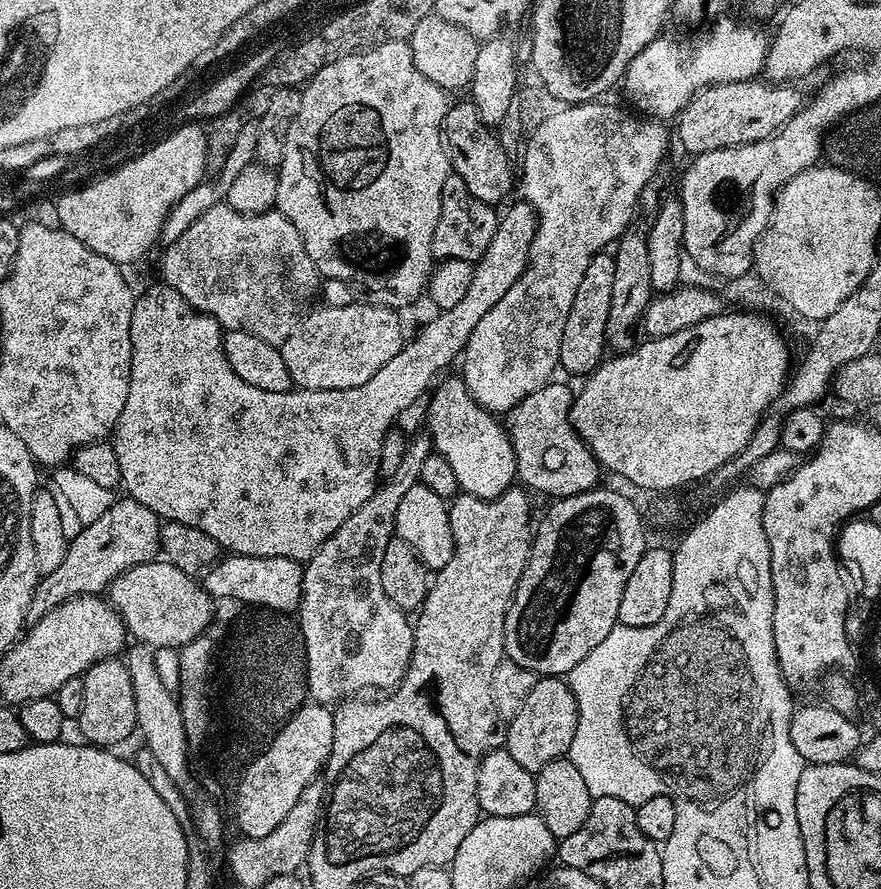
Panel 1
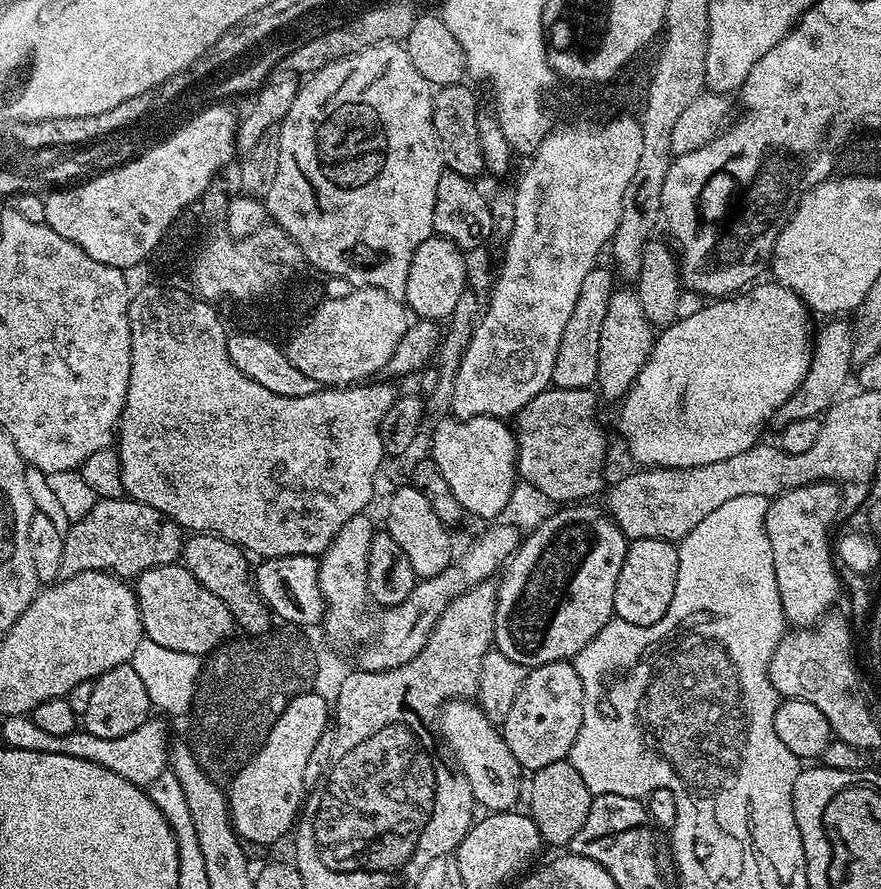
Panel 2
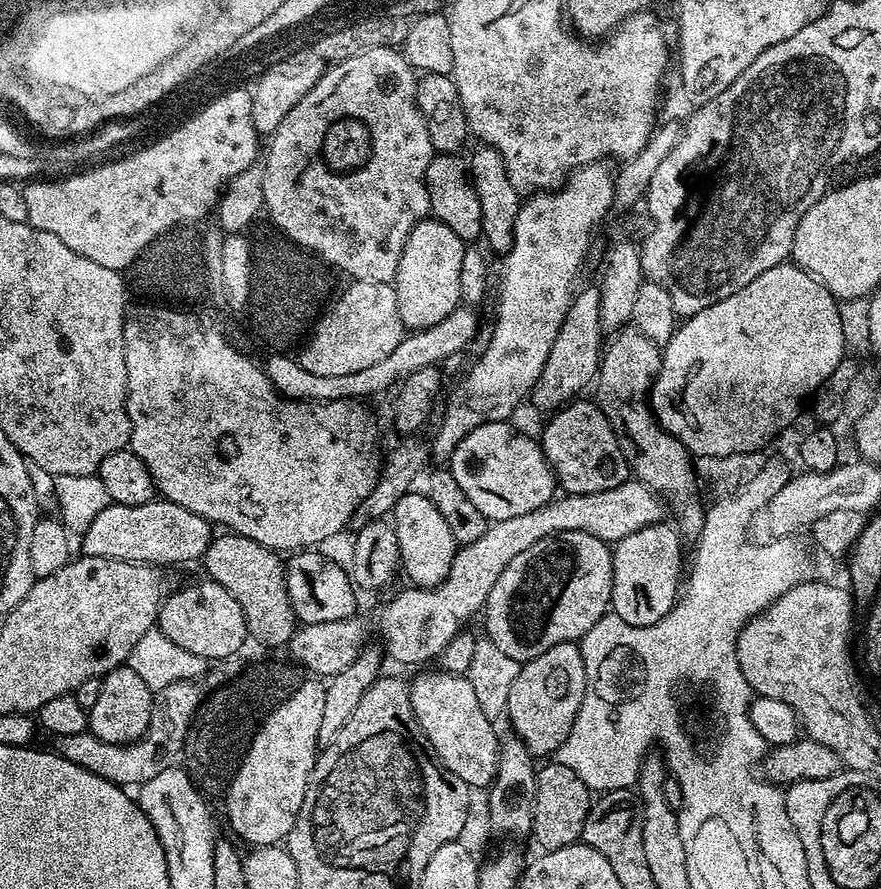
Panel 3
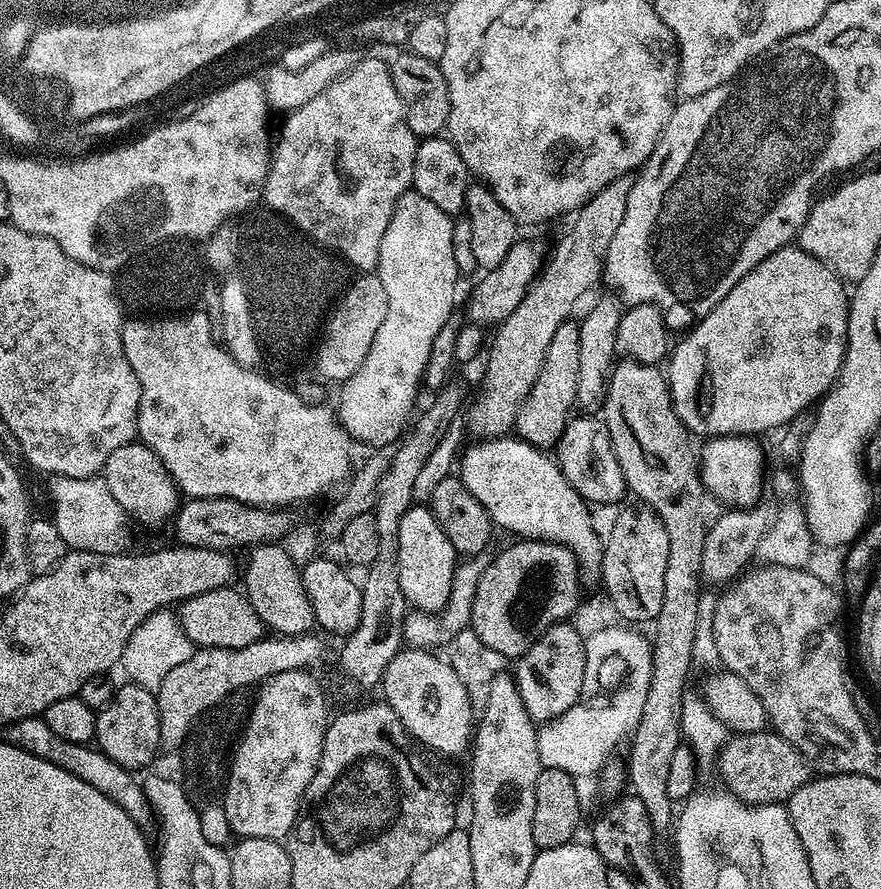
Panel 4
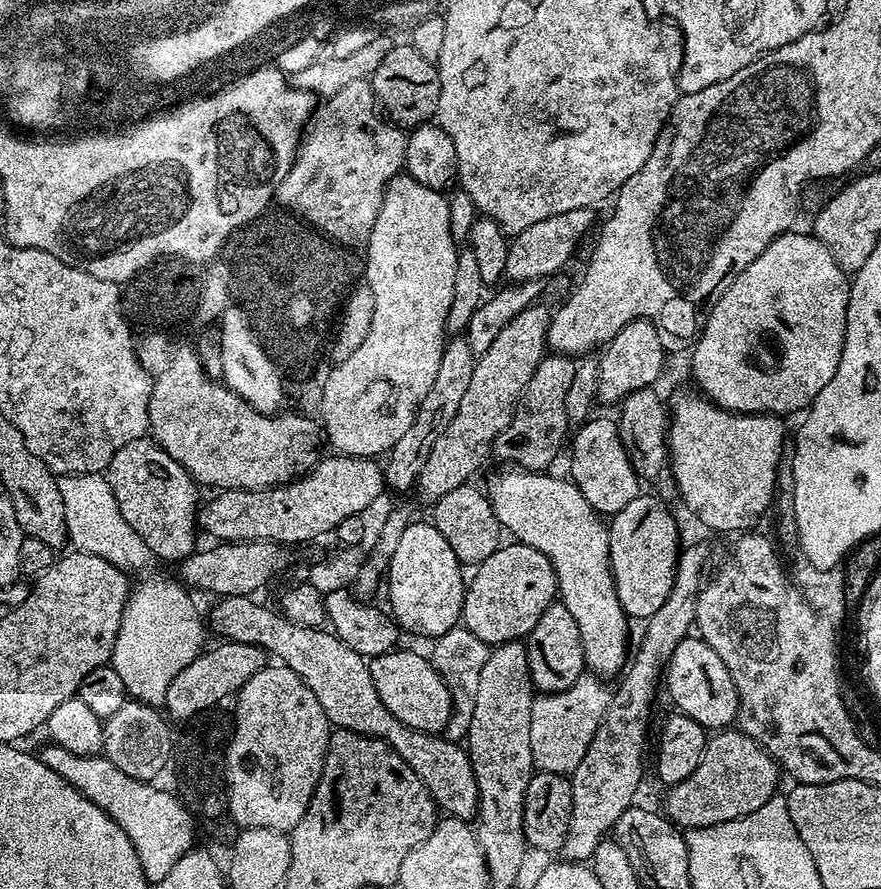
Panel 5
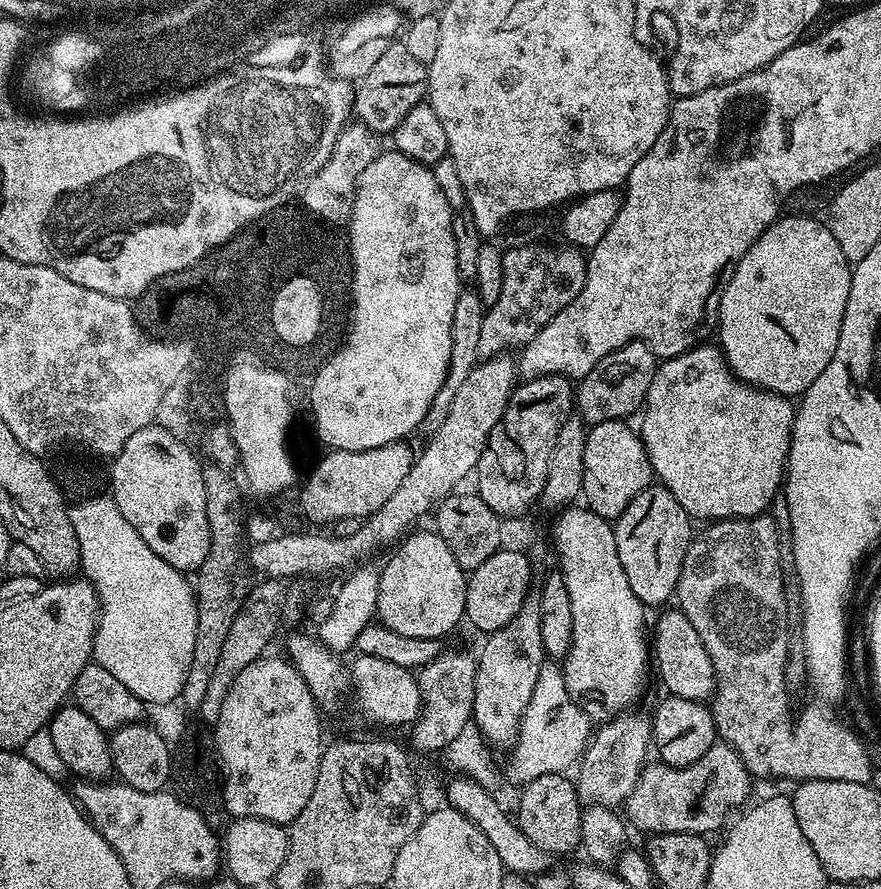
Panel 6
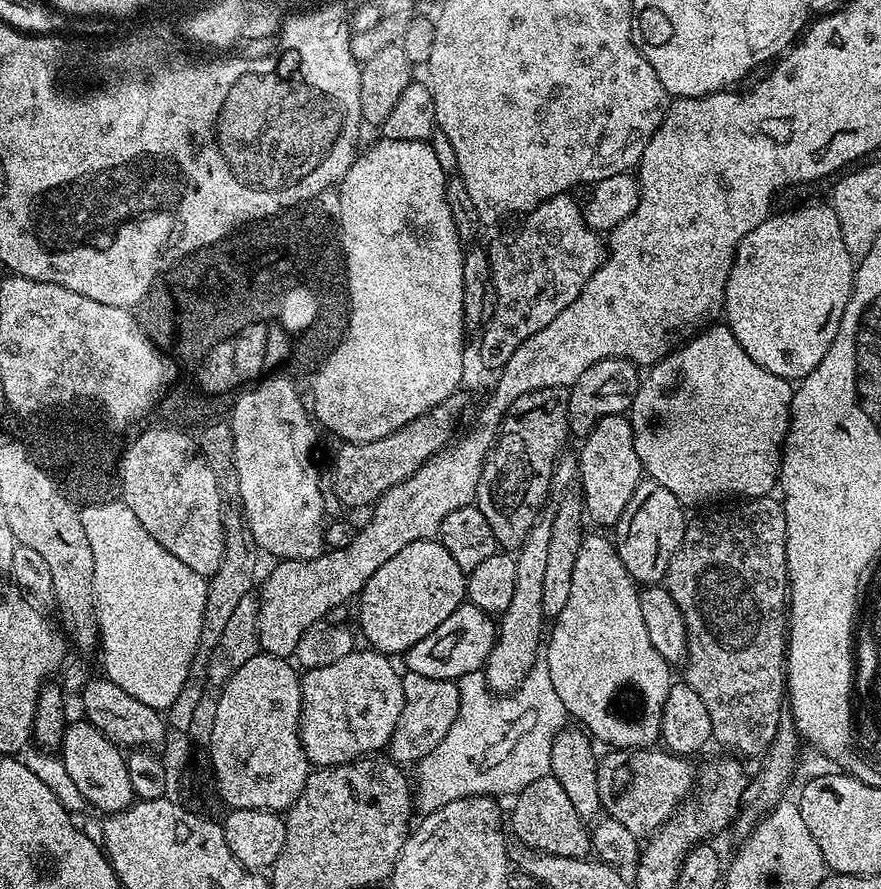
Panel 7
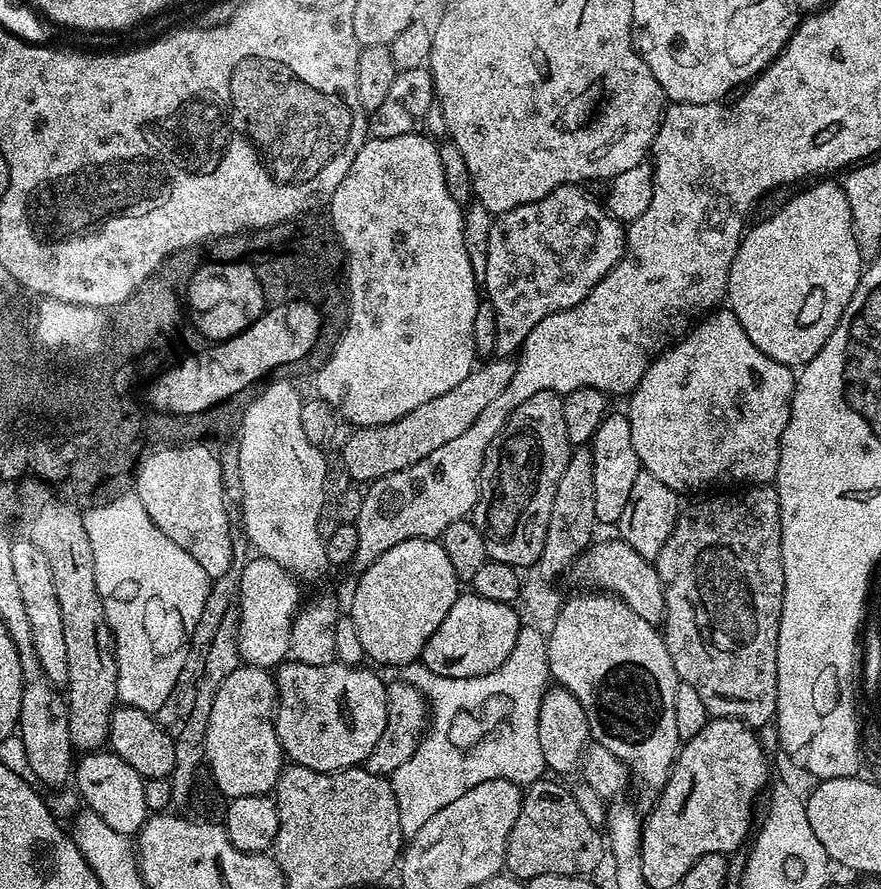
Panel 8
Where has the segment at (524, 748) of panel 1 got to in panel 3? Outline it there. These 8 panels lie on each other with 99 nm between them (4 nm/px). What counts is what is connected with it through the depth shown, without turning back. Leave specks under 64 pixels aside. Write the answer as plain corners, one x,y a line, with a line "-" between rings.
558,642
558,646
550,646
550,650
546,650
544,654
538,654
538,658
521,663
518,678
510,690
507,715
512,716
512,724
517,730
515,733
524,741
533,757
551,757
562,746
562,742
566,742
585,694
586,666
579,643

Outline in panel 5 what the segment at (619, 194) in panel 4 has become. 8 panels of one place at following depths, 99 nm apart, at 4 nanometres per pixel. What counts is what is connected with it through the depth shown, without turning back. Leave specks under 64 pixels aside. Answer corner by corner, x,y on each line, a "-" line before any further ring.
544,302
531,304
518,314
518,318
502,326
494,342
490,342
490,350
476,358
474,374
458,412
450,418
450,426
442,430
438,442
434,442
430,458
426,458
426,466
422,466
418,481
422,499
435,502
442,494
450,494
450,490
469,483
472,475
483,466
484,459
493,451
498,434
502,434
511,422
534,370
538,370
538,362
546,355
550,321
552,312

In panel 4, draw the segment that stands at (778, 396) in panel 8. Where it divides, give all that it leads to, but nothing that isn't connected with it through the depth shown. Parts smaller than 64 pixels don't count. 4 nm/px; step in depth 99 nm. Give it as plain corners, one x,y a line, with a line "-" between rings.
718,436
707,441
708,444
702,451
699,453
698,456
698,467
700,470
700,479
703,480
705,488
708,489
708,493
712,495
713,500
719,502
721,505
727,506
729,509
750,509
754,508
757,503
760,502
761,498
761,485
764,482
766,477
766,465
764,466
764,452
765,449
762,447
760,449
759,439
750,437
750,436

